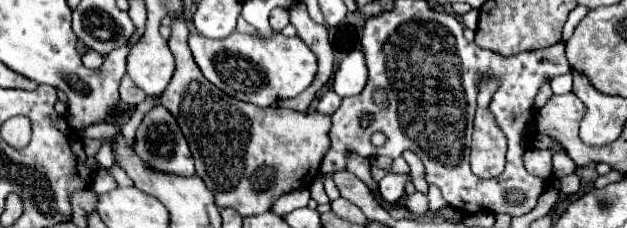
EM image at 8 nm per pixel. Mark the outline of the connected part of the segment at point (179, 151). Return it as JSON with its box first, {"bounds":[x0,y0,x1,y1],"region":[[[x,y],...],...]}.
{"bounds":[136,105,194,175],"region":[[[162,105],[154,107],[138,125],[136,129],[136,153],[154,169],[164,173],[178,173],[178,175],[194,175],[194,159],[190,155],[188,143],[170,111]]]}

